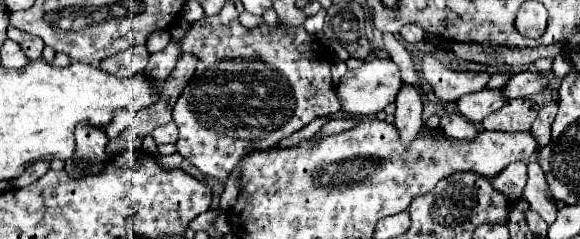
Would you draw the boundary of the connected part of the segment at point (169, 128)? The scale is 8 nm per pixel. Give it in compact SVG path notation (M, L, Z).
M171 121L167 125L161 125L153 131L153 139L157 145L165 145L165 143L177 143L179 135L177 135L177 125Z

